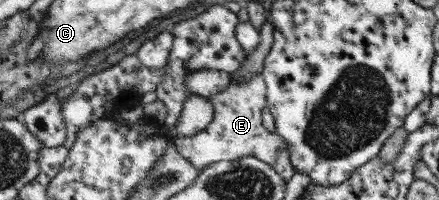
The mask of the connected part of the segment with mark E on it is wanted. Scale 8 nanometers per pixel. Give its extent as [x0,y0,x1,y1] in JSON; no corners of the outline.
[175,72,296,180]

